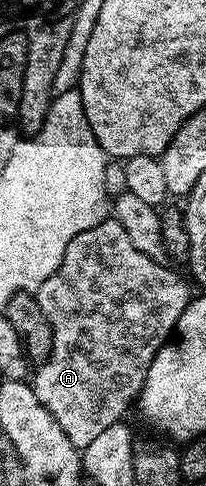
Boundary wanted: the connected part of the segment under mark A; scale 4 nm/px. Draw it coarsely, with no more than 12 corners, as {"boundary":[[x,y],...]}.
{"boundary":[[106,219],[38,287],[37,399],[80,451],[189,300]]}

